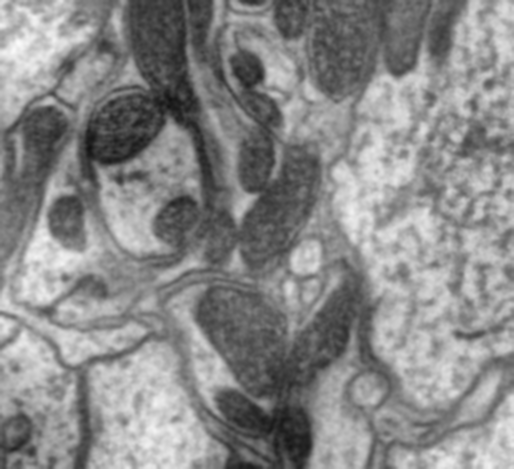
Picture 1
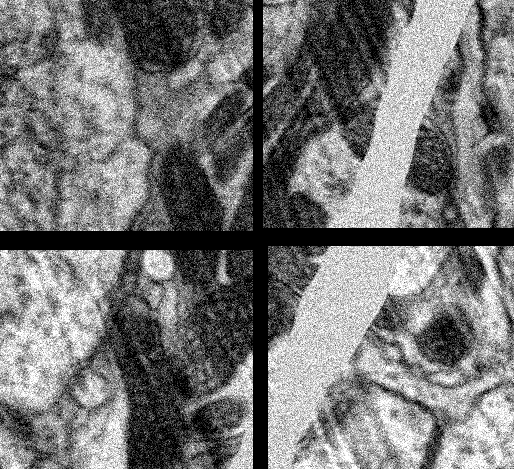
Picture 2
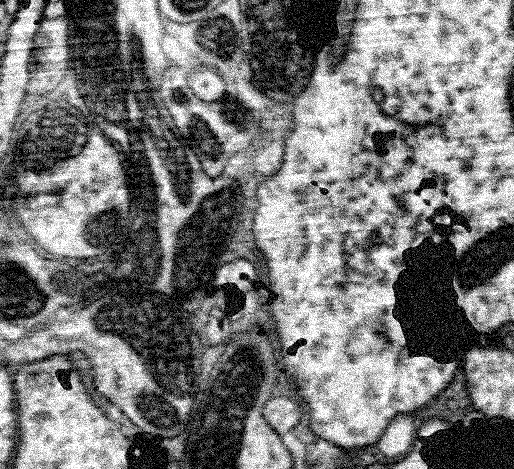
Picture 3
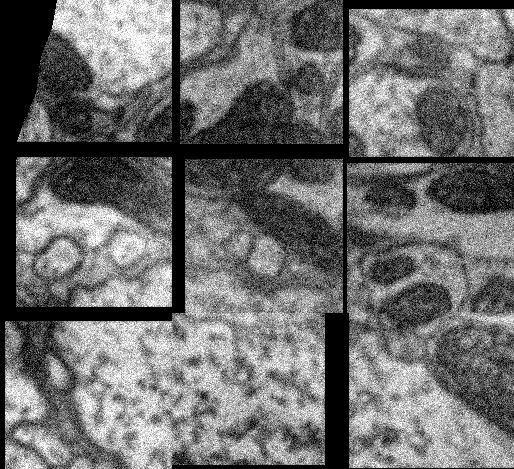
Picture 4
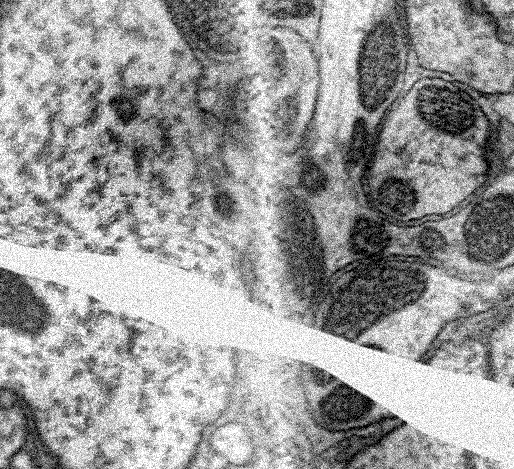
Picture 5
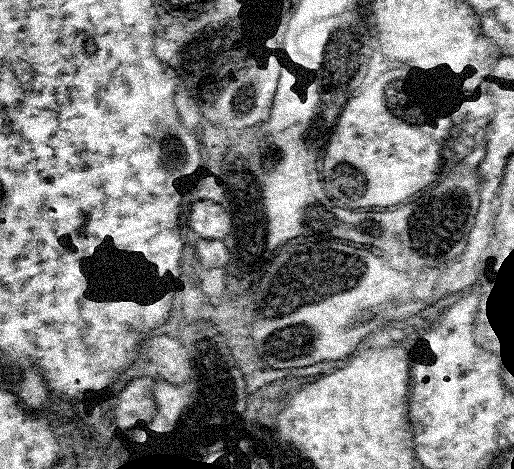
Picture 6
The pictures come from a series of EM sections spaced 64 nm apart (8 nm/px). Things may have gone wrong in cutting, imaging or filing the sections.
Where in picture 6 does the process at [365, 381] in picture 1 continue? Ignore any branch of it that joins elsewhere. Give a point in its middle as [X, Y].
[174, 362]

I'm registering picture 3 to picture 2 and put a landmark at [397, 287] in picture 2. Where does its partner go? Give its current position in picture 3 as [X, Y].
[74, 250]

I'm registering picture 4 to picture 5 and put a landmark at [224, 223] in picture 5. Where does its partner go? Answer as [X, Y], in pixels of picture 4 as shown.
[297, 310]

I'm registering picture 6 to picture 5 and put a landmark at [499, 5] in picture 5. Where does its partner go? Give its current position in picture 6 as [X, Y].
[478, 0]

